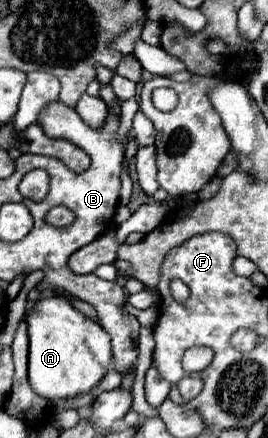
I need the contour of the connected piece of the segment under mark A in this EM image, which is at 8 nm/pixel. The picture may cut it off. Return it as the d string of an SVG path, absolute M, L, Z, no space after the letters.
M45 296L33 306L25 322L29 328L29 384L39 396L53 398L53 400L69 400L69 398L89 394L99 386L101 378L105 378L109 370L111 338L95 320L75 310L61 296Z

